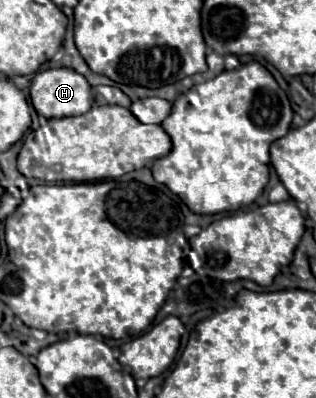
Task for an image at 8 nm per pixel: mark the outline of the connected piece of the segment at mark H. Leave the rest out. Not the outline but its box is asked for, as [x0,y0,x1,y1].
[31,68,93,118]

